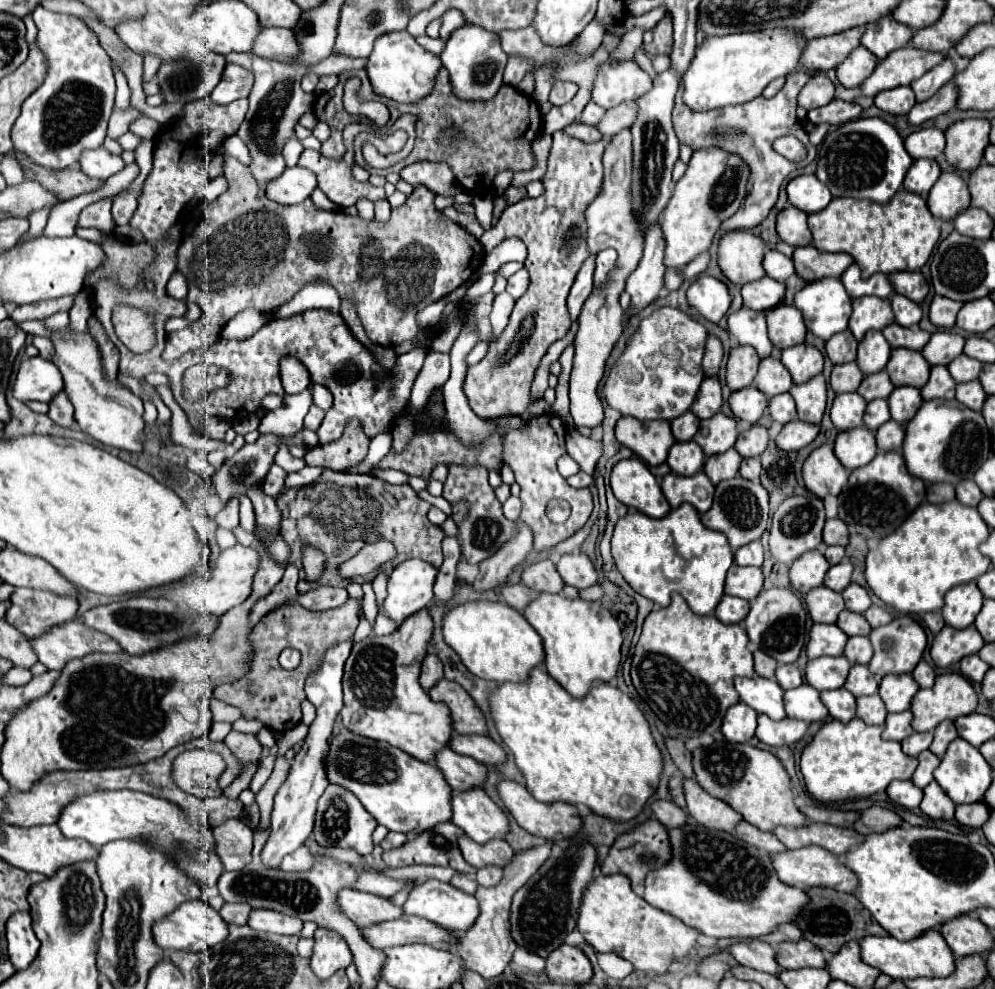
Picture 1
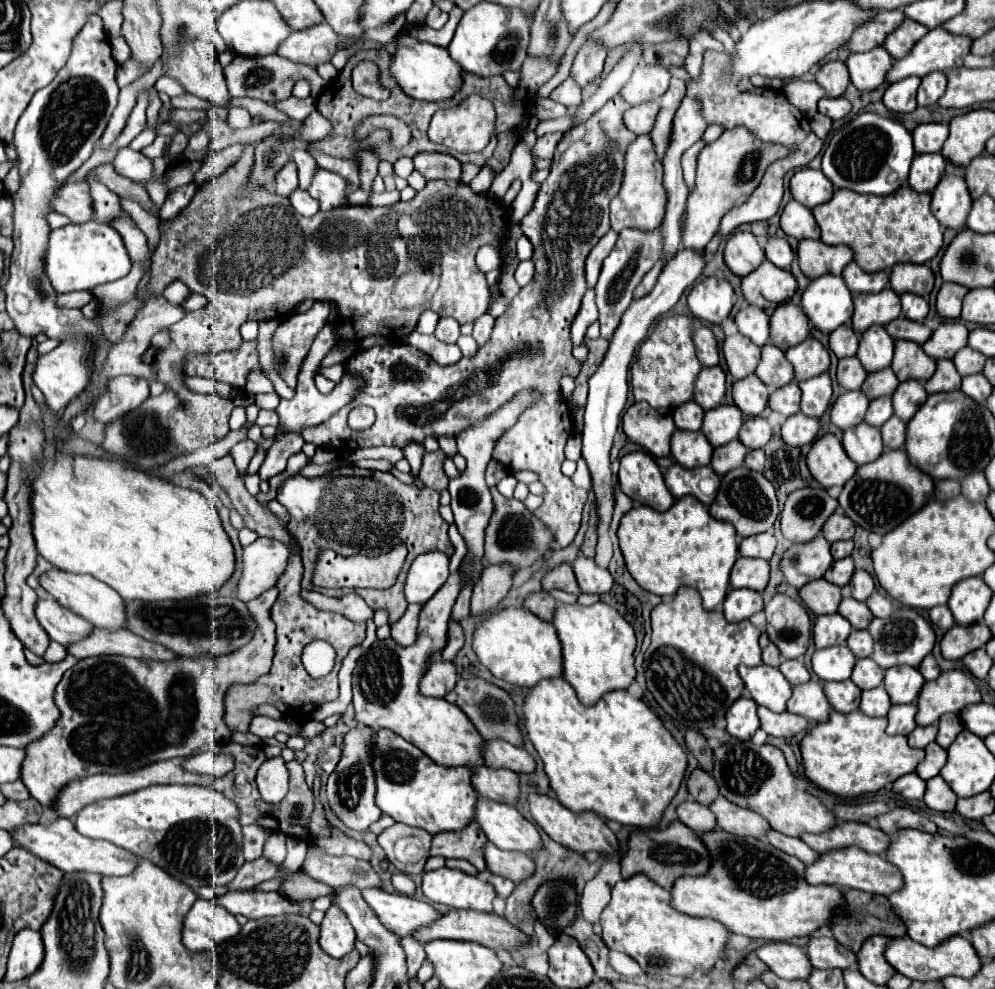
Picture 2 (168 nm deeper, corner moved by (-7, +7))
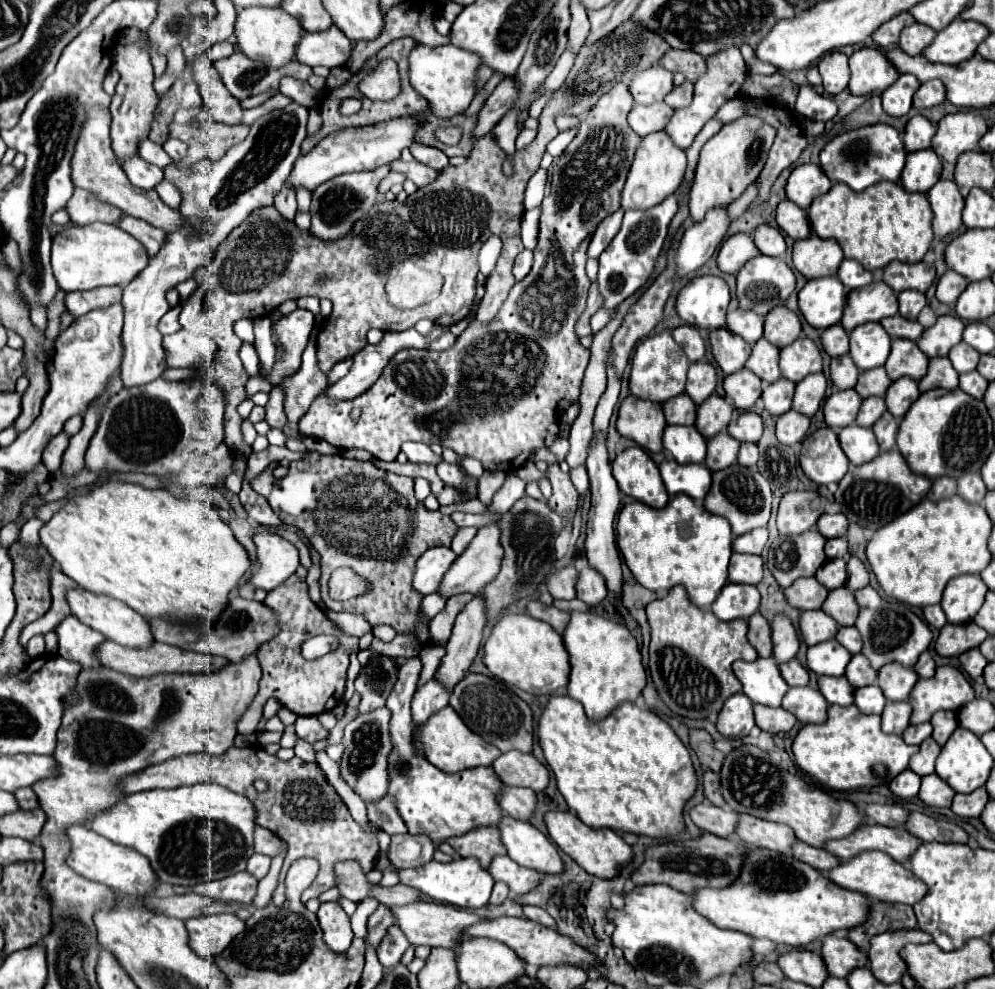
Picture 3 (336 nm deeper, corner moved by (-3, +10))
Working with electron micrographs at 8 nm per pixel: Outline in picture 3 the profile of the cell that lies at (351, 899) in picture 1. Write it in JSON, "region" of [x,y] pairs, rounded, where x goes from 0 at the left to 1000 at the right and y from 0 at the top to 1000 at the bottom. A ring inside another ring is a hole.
{"region":[[[412,912],[406,916],[390,916],[398,928],[398,936],[406,942],[406,946],[412,950],[412,954],[416,957],[432,957],[432,959],[456,959],[458,950],[462,950],[464,942],[468,936],[484,930],[482,926],[470,922],[470,920],[462,920],[458,916],[450,916],[450,914],[442,914],[442,912]]]}

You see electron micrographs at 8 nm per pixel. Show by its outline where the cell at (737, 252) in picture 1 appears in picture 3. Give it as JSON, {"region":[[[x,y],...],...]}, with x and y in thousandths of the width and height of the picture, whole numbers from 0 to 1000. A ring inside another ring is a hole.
{"region":[[[738,237],[726,247],[722,255],[722,271],[726,275],[740,277],[748,269],[748,265],[760,261],[762,257],[764,253],[760,251],[754,237]]]}

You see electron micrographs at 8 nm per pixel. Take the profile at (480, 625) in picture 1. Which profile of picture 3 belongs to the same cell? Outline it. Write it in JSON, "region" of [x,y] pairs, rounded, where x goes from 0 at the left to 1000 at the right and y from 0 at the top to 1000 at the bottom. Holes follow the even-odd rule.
{"region":[[[511,619],[507,621],[494,635],[488,651],[486,651],[486,671],[490,677],[511,690],[517,692],[533,702],[555,702],[561,696],[567,696],[571,692],[573,671],[571,671],[571,659],[567,655],[565,643],[555,637],[549,629],[537,627],[533,621],[519,621]]]}

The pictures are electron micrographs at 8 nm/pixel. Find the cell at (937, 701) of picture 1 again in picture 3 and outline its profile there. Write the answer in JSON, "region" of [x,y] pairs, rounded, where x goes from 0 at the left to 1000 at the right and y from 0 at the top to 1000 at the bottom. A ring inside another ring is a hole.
{"region":[[[957,673],[941,675],[941,681],[933,688],[923,688],[915,712],[919,716],[915,732],[927,732],[937,726],[943,718],[965,718],[971,710],[979,708],[979,696],[971,684]]]}

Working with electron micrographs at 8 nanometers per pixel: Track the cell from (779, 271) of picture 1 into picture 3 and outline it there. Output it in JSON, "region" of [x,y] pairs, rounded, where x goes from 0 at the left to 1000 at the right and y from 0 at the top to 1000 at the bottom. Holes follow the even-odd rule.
{"region":[[[770,226],[760,231],[758,247],[770,259],[786,259],[790,255],[790,245],[788,245],[786,235],[782,231],[776,231],[776,229],[770,229]]]}

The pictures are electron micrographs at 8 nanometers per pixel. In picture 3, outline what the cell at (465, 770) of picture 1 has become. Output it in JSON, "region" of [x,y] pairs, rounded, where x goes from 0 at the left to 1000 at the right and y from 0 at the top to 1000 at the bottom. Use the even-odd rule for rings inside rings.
{"region":[[[505,793],[501,801],[501,813],[511,825],[521,827],[521,829],[531,829],[537,821],[539,803],[533,797]]]}

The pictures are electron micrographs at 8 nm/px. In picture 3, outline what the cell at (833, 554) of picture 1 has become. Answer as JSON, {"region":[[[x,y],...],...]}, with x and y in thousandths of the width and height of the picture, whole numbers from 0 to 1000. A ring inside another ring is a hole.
{"region":[[[850,544],[830,546],[830,562],[832,564],[850,564],[852,562],[852,546]]]}

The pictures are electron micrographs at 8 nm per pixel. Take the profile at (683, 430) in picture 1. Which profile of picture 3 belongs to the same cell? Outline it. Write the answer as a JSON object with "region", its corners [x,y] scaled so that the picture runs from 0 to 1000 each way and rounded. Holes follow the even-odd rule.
{"region":[[[683,398],[667,406],[667,419],[671,429],[695,431],[699,425],[699,408],[691,402],[691,398]]]}

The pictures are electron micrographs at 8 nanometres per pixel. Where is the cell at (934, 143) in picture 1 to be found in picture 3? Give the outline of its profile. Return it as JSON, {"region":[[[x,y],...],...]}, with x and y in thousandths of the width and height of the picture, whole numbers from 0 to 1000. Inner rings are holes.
{"region":[[[917,117],[909,131],[909,148],[913,154],[935,150],[939,135],[941,127],[935,121],[931,121],[929,117]]]}

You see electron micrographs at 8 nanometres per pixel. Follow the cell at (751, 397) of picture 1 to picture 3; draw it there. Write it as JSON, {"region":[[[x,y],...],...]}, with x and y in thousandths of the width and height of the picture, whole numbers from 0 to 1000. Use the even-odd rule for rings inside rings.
{"region":[[[746,372],[744,376],[730,380],[728,394],[730,394],[730,400],[736,404],[738,413],[742,415],[754,415],[766,398],[764,382],[756,378],[752,372]]]}

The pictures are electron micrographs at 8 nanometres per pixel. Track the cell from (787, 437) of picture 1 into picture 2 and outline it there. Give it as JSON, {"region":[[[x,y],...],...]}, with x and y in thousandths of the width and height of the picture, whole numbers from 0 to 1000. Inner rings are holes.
{"region":[[[800,418],[796,422],[792,422],[786,430],[786,444],[794,450],[794,452],[806,452],[806,450],[814,450],[820,440],[822,440],[824,428],[822,424],[810,422],[808,418]]]}

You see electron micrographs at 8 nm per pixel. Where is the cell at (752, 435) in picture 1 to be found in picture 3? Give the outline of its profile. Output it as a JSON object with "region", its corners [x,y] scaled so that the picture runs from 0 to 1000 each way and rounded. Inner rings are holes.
{"region":[[[744,417],[732,431],[732,439],[742,447],[762,447],[766,435],[766,423],[760,417]]]}

